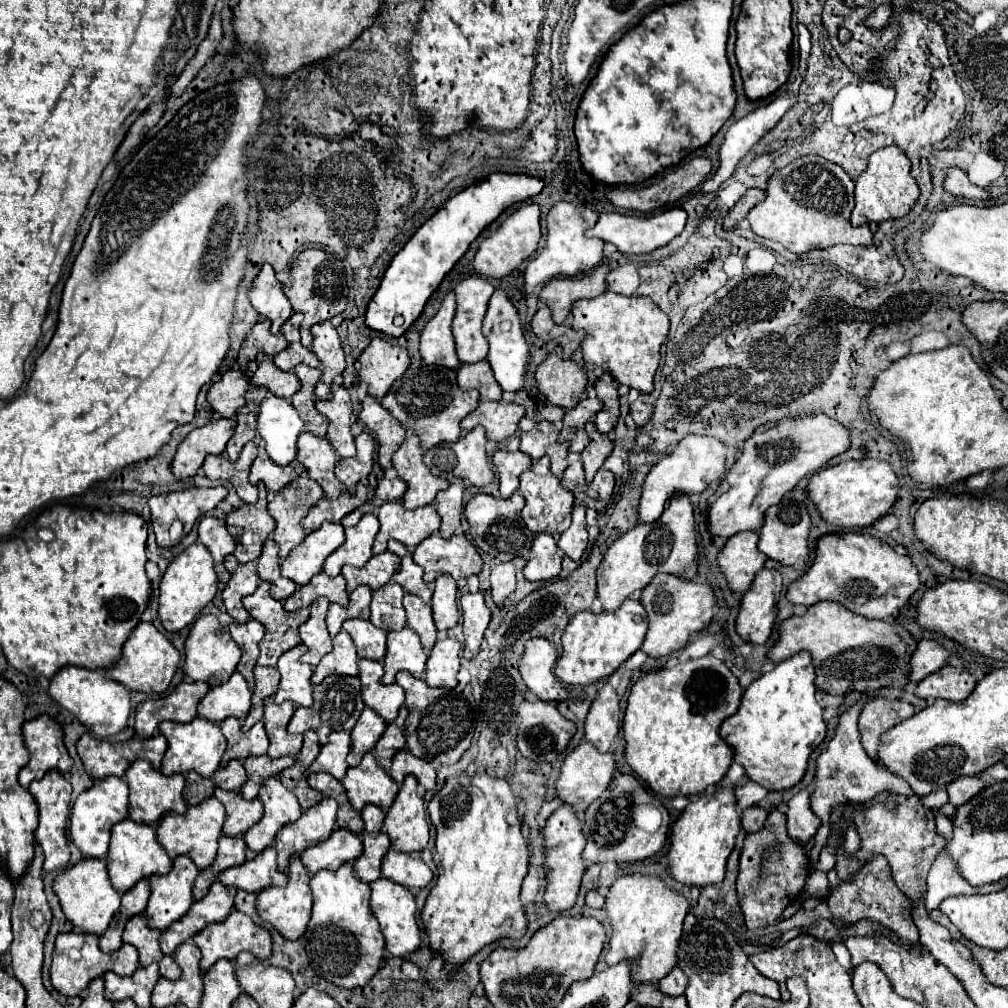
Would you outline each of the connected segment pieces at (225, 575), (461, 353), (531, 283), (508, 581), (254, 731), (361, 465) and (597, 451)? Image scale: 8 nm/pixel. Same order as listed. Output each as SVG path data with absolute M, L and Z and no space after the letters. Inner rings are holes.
M203 517L199 523L199 541L209 549L209 553L213 555L213 563L215 563L215 573L217 579L221 583L229 581L229 571L223 565L223 559L233 553L235 549L235 539L231 537L231 533L227 533L227 527L221 519L217 517Z
M477 275L467 277L455 285L457 309L453 317L455 349L461 363L477 363L487 357L487 341L481 333L493 285Z
M557 203L551 207L547 215L547 243L545 249L529 261L523 277L525 277L525 291L533 293L537 285L551 281L553 277L573 277L585 271L591 271L603 259L603 241L597 237L585 237L585 231L597 223L597 213L577 205L577 203Z
M499 563L491 569L491 593L493 593L493 601L501 603L505 601L513 591L515 591L515 567L513 563Z
M225 719L221 723L221 731L227 739L227 753L225 759L247 759L251 755L265 755L269 741L263 727L263 721L255 723L247 733L241 733L241 723L237 719Z
M359 433L355 437L357 455L351 459L339 459L335 465L335 477L347 487L349 493L355 493L355 485L371 473L373 467L373 449L375 441L369 433Z
M589 421L589 425L585 429L589 433L589 445L581 453L581 461L583 461L583 467L585 467L585 479L589 481L589 479L595 477L597 469L603 465L603 461L613 451L613 441L607 435L599 433L593 421Z

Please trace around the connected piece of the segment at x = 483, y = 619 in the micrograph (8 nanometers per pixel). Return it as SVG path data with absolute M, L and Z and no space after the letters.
M463 593L461 609L463 609L463 635L465 635L463 657L473 659L479 653L483 631L491 621L491 611L485 607L483 593L475 593L475 595Z

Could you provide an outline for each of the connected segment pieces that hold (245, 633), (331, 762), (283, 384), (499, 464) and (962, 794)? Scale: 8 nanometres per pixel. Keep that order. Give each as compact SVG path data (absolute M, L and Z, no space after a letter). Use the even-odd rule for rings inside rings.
M249 619L247 623L231 623L229 633L233 641L243 649L241 661L237 665L237 671L247 679L249 689L255 689L255 679L253 679L253 667L259 657L259 641L263 639L263 625L255 619Z
M333 731L329 735L329 743L321 747L321 753L317 755L317 759L309 765L307 775L311 773L331 773L335 779L343 779L345 771L347 771L347 753L349 753L349 733L347 731Z
M269 357L259 361L259 369L253 373L249 381L251 385L267 387L273 395L283 397L283 399L291 399L301 387L301 383L297 383L297 377L293 373L285 373L277 369Z
M495 451L495 455L491 457L497 477L499 477L499 491L501 497L507 499L511 497L517 487L519 487L519 475L531 467L531 457L521 453L521 451Z
M961 777L961 779L953 781L951 785L947 785L949 803L959 807L959 805L967 803L971 797L975 797L981 789L985 789L985 783L981 781L981 777Z

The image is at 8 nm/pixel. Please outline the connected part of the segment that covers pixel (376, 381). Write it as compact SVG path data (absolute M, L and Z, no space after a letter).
M371 339L369 347L359 355L357 381L367 385L367 393L375 399L385 397L393 381L409 367L409 355L403 347L385 339Z

